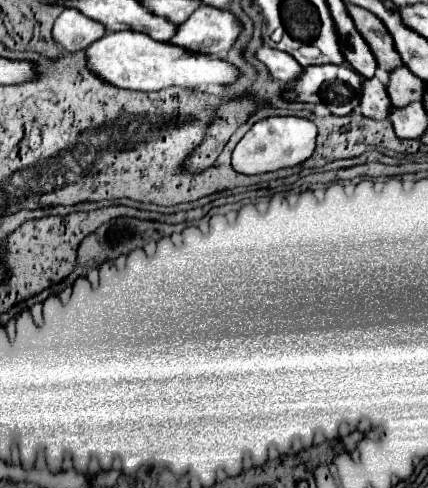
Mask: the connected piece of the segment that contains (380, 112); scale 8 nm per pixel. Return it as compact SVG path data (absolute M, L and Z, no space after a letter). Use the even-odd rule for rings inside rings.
M374 76L368 80L362 80L362 96L360 96L360 112L374 120L386 120L388 108L392 102L388 102L388 96L384 92L384 84Z

